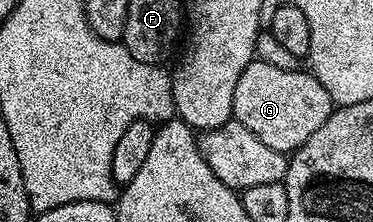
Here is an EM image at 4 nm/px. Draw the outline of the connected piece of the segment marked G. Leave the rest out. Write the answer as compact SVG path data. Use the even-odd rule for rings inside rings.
M253 61L242 69L242 77L238 77L238 85L234 85L234 105L232 119L246 125L258 141L270 145L270 149L291 153L297 151L322 125L326 125L326 117L330 117L334 104L330 93L322 89L315 74L301 69L277 69L275 65L266 65Z

